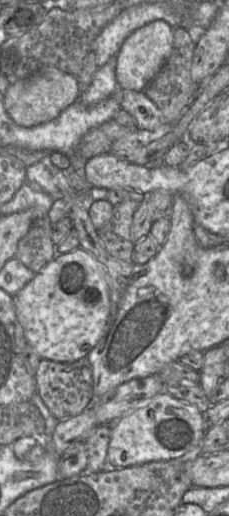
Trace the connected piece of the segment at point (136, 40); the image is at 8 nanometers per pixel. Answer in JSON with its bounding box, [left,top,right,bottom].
[115,20,174,92]

